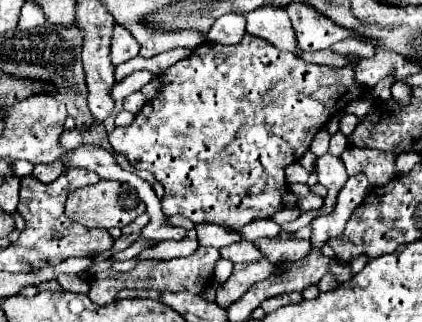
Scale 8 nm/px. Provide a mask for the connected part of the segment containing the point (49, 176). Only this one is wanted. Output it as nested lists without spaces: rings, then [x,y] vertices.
[[[55,162],[53,166],[51,166],[51,164],[49,164],[49,166],[35,166],[33,172],[31,172],[31,176],[37,178],[37,180],[41,180],[43,184],[49,184],[49,182],[53,182],[63,170],[65,170],[63,162]]]

